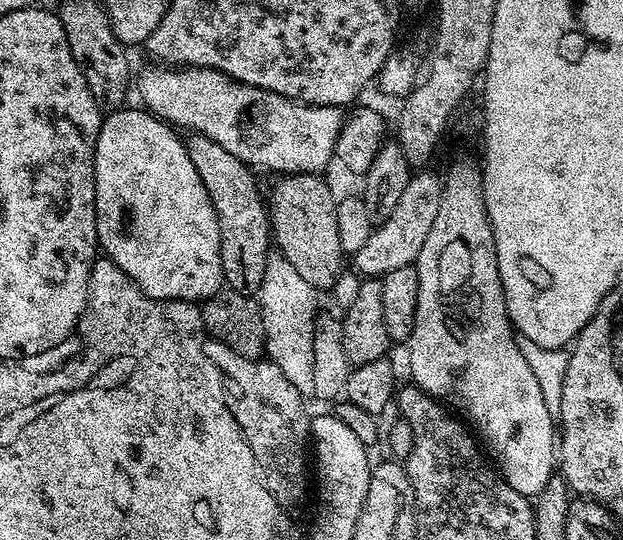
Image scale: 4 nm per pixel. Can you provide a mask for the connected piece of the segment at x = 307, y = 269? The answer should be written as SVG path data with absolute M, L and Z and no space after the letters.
M287 173L275 183L275 192L269 195L269 218L271 221L271 229L273 232L273 243L276 248L281 250L282 258L289 261L289 265L293 269L297 269L297 273L301 277L305 277L305 281L309 285L313 285L316 289L331 289L340 275L345 270L345 252L341 249L341 237L337 233L337 195L331 192L331 187L325 180L319 179L315 173Z

